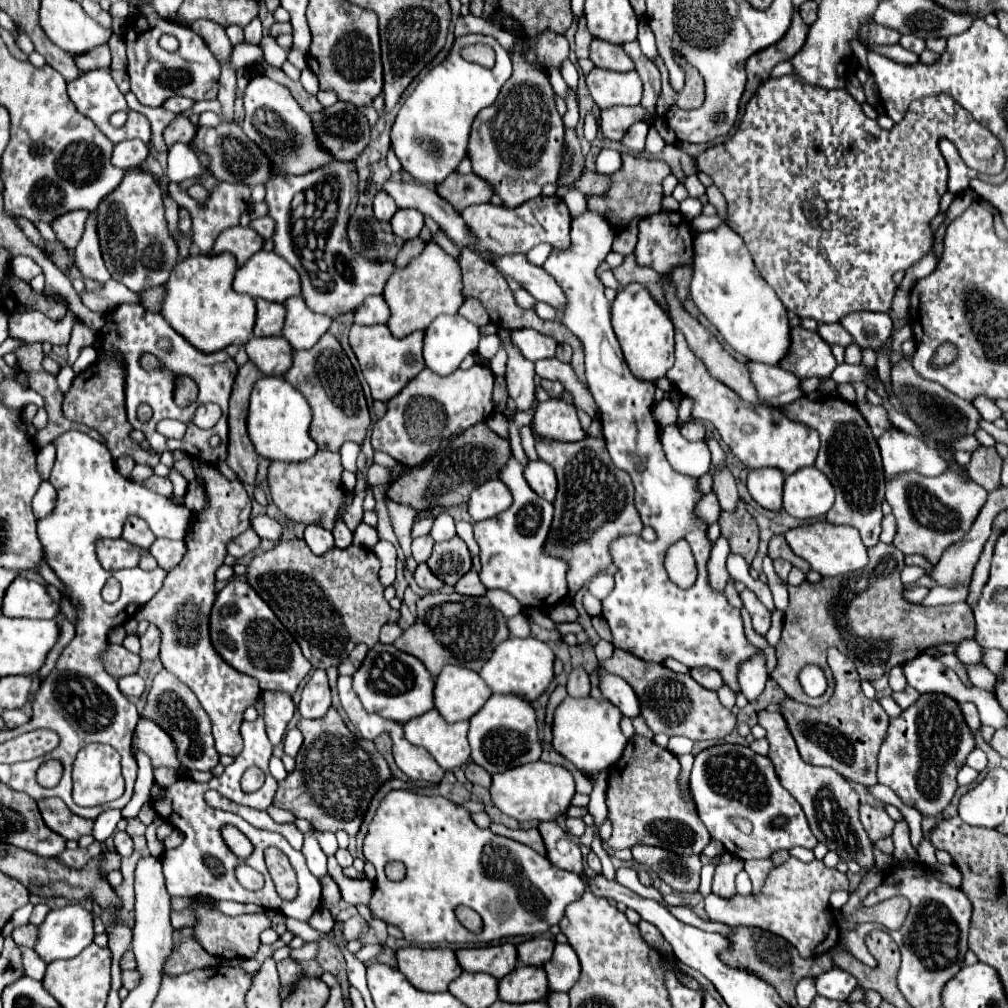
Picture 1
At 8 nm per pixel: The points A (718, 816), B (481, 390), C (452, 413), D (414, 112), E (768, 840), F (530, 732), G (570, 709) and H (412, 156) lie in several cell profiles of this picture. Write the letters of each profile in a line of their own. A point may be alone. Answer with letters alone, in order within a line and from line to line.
A E
B C
D H
F
G

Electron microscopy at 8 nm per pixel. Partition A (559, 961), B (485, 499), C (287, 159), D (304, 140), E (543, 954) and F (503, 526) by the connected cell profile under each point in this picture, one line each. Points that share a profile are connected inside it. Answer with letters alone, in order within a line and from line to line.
A
B
C D
E
F

